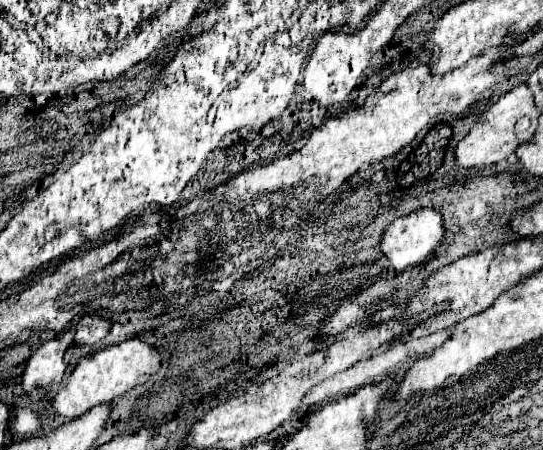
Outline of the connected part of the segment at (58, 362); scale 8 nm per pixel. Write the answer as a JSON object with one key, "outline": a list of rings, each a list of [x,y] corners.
{"outline":[[[71,326],[61,338],[49,340],[33,352],[23,372],[23,388],[27,390],[31,400],[39,400],[43,394],[53,390],[55,384],[61,384],[67,368],[63,354],[73,342],[73,338],[75,338],[75,326]]]}

